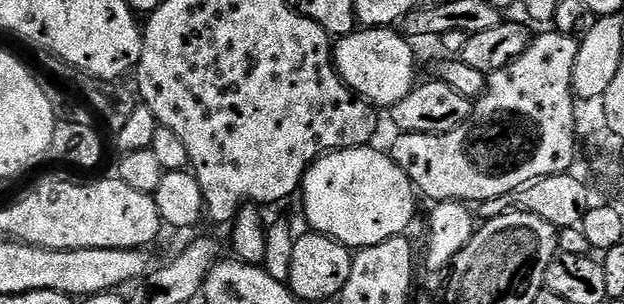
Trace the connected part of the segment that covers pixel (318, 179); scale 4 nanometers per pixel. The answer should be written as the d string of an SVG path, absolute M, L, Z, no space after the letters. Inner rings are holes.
M376 146L341 148L324 153L308 167L308 173L302 181L303 192L304 216L309 224L307 227L323 236L331 236L349 250L378 246L390 238L405 235L416 216L418 193L412 187L410 178L392 161L387 151L379 152Z

